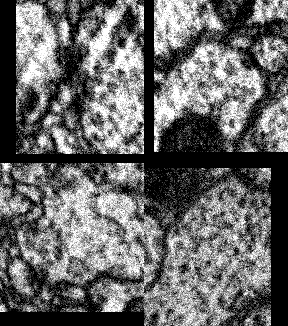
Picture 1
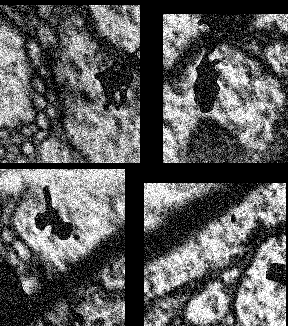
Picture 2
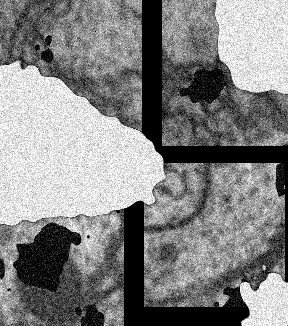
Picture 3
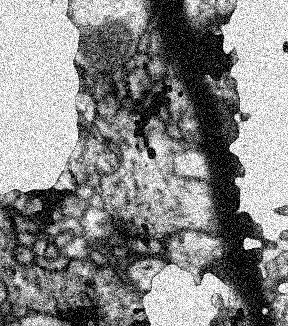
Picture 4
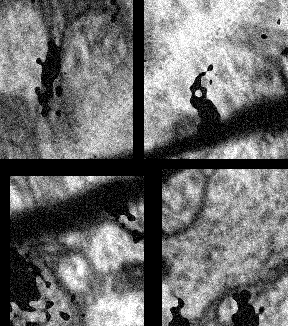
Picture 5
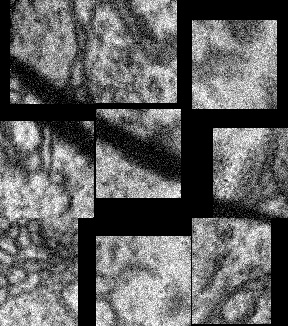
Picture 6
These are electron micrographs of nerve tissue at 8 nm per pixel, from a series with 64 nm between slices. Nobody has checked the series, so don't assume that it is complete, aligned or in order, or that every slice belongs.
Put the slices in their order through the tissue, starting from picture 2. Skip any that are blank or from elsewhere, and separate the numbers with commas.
2, 3, 1, 4, 5, 6

